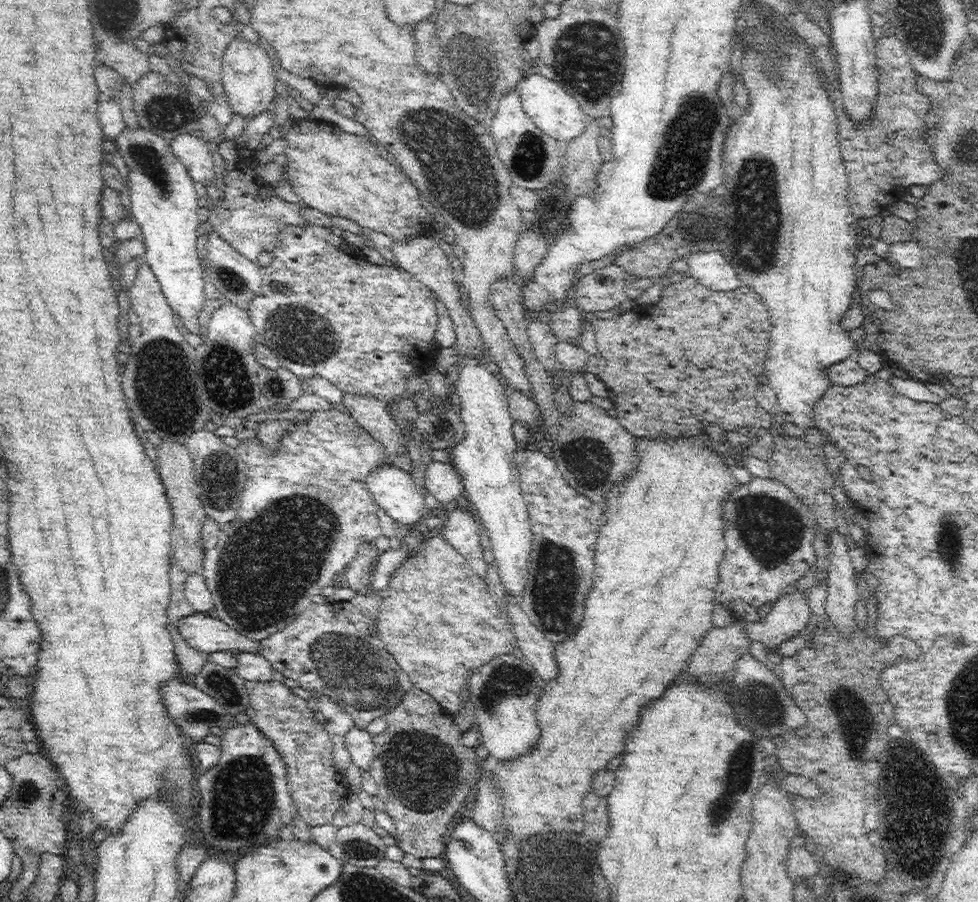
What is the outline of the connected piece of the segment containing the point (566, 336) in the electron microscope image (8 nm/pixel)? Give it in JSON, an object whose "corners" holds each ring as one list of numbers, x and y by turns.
{"corners":[[569,303,561,312,550,313,546,317,546,325,556,340,566,343,578,343,582,335,581,324,582,311]]}

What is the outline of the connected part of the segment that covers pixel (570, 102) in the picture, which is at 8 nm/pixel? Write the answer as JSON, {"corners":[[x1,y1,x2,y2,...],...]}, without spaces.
{"corners":[[533,70,519,82,523,106,532,121,546,131,559,145,565,145,571,138,577,137,585,129,587,117,577,100,556,81,546,78]]}

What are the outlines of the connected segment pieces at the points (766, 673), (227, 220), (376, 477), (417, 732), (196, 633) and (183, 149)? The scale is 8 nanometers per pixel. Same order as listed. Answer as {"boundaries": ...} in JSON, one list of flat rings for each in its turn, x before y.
{"boundaries":[[[749,652,736,662,735,669,726,678,727,688,724,690,727,705,734,722,744,730,749,730,757,739,775,740,782,734,790,734,802,730,808,717,798,701,784,688,782,679,773,671,771,663,763,663]],[[238,155,238,162,230,168,225,166,222,173,222,201,212,206,209,212,208,230,215,232,228,246,251,262,258,262,262,254,272,254,280,248,284,241,284,232,292,228,308,228,313,224,302,212,303,204,284,200,271,183,267,183,258,175,256,165,257,157]],[[388,464,376,468,367,482,373,499,386,516,404,526,412,526,423,518,424,492,414,483,410,472]],[[412,688,412,690,406,694,406,698,404,698,402,704,396,707,395,710,392,710,390,714,386,714,385,719,388,724,386,731,373,738,376,760,374,764,372,764,372,770,370,770,369,775,376,781,378,791,380,791,380,796,378,796,378,798,380,798,382,802,386,802,386,808,396,808,392,816,404,816,404,818,410,820,410,822,394,822,394,826,396,826,396,845,402,852,413,854,416,858,444,857,447,843,447,827,451,824,453,816,456,816,456,812,462,808,462,803,466,800,468,792,472,791,472,786,476,786,479,780,480,760,478,756,474,754,475,748,462,745,460,738,463,733,460,732,460,729,458,729,458,726,454,723,454,719,449,715,449,711,441,704,438,704,438,702,436,702,429,694,422,692,417,688]],[[195,611,175,622,179,637,190,648,206,654,218,651,258,650,258,642,242,636,212,613]],[[190,133,177,134,168,141,171,153,185,168,192,180,205,185,214,176,214,167,208,151,208,141]]]}

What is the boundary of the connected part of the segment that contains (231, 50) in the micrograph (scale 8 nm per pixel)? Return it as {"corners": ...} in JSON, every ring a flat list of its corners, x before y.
{"corners":[[239,32,224,49,221,63,222,84,233,112,252,116,273,106,272,100,276,98,276,68,266,48]]}

